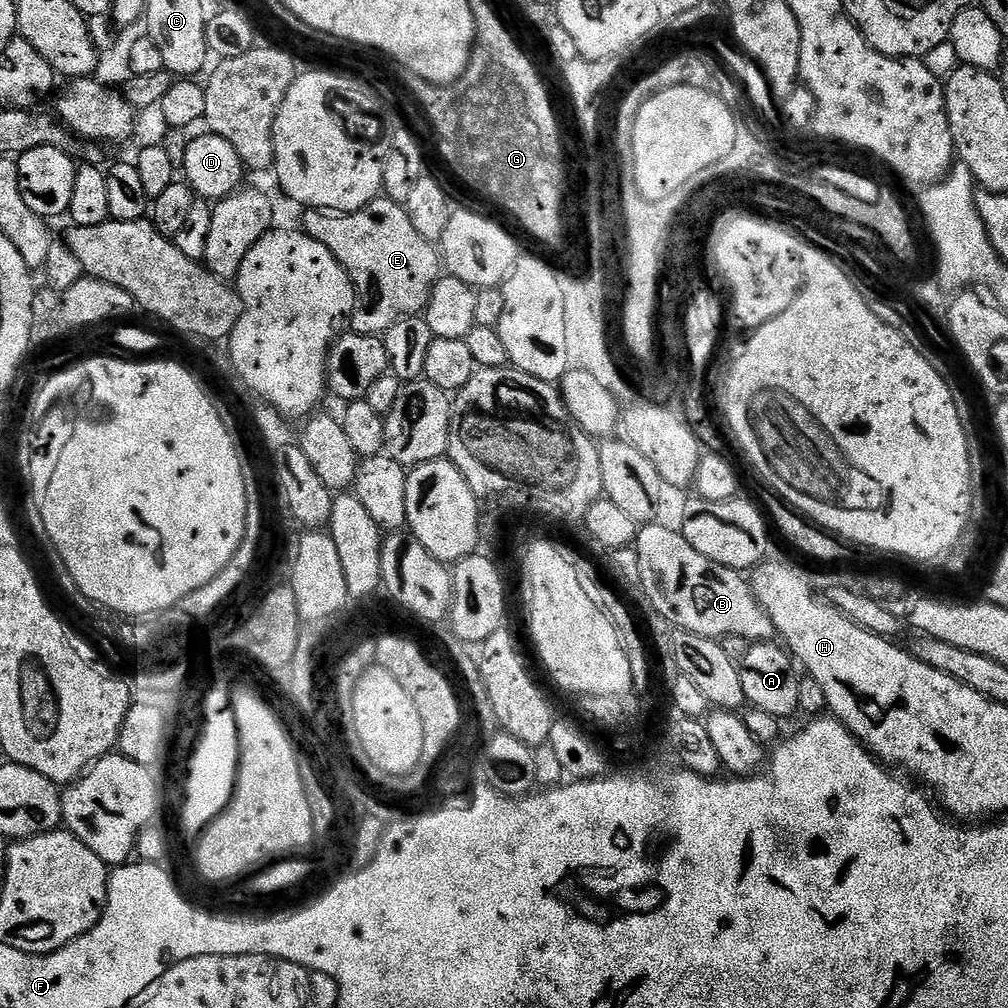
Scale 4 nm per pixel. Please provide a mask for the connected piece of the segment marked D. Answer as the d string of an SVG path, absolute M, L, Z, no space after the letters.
M211 134L203 135L193 135L186 146L182 175L188 179L189 185L174 182L156 200L151 201L150 219L163 236L175 238L178 230L182 230L186 217L190 215L190 210L198 197L209 202L225 200L245 183L246 169L242 158L238 158L238 150L234 150L234 146L226 142L226 138Z

